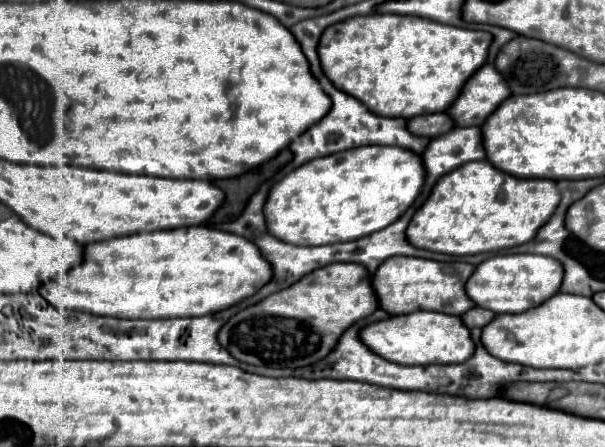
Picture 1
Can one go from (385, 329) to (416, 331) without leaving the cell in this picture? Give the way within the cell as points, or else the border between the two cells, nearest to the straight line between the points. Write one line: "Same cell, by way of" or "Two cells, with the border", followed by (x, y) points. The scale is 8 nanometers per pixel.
Same cell, by way of (411, 341)

